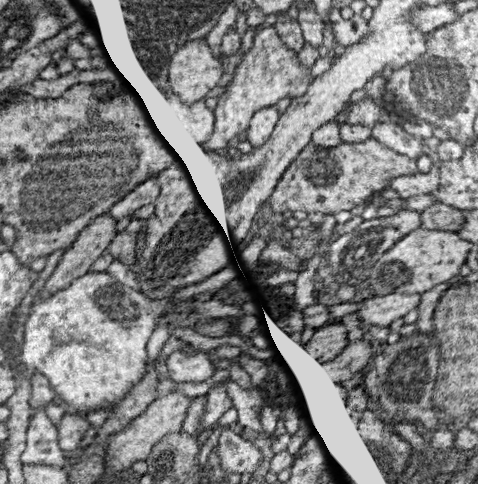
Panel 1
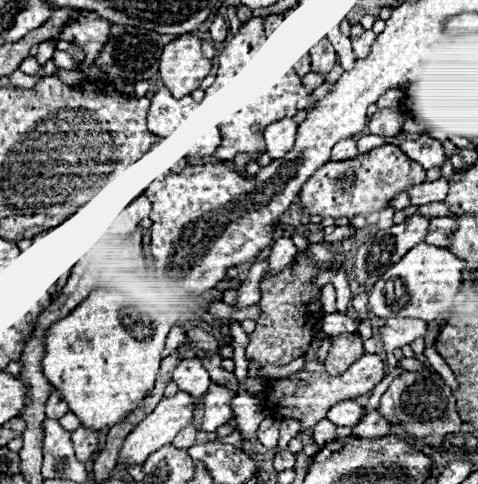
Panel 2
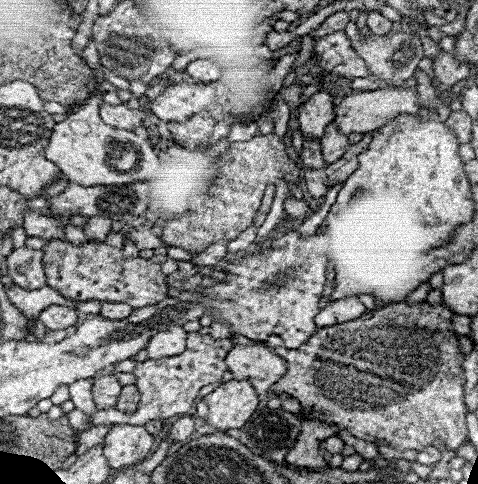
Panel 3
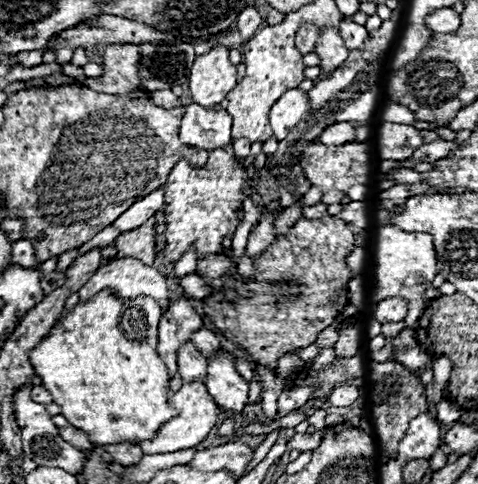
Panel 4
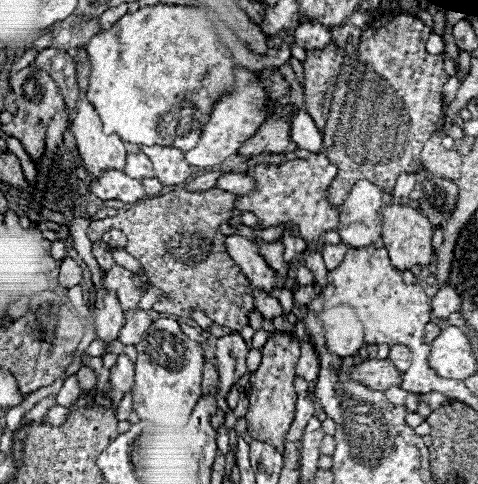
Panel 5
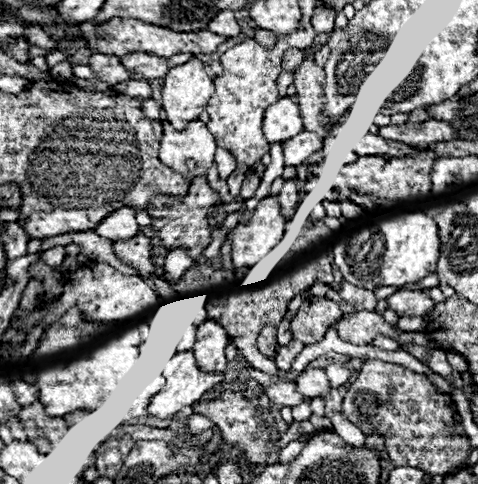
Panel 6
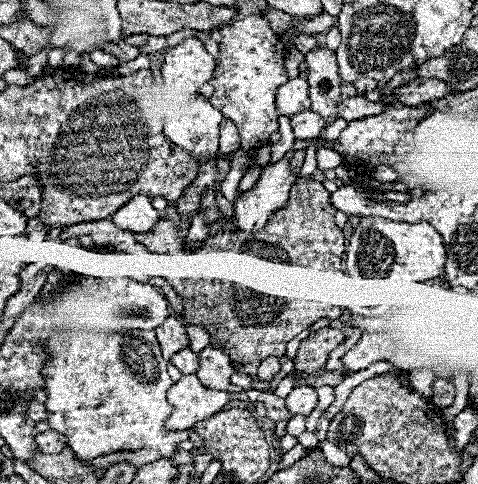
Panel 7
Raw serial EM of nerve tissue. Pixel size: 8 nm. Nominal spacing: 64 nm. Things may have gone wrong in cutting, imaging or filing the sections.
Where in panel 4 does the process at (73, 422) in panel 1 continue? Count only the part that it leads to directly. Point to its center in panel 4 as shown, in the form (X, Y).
(72, 434)

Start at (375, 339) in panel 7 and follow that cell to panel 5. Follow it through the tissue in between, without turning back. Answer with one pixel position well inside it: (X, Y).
(109, 320)

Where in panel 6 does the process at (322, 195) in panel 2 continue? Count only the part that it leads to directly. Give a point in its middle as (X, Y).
(397, 180)

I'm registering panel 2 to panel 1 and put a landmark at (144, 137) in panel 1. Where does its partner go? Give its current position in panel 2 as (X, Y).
(114, 134)

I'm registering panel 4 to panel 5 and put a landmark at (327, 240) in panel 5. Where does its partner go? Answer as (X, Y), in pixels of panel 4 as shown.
(233, 157)

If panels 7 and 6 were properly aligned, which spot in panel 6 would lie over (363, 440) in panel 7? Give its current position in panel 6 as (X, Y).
(377, 422)

